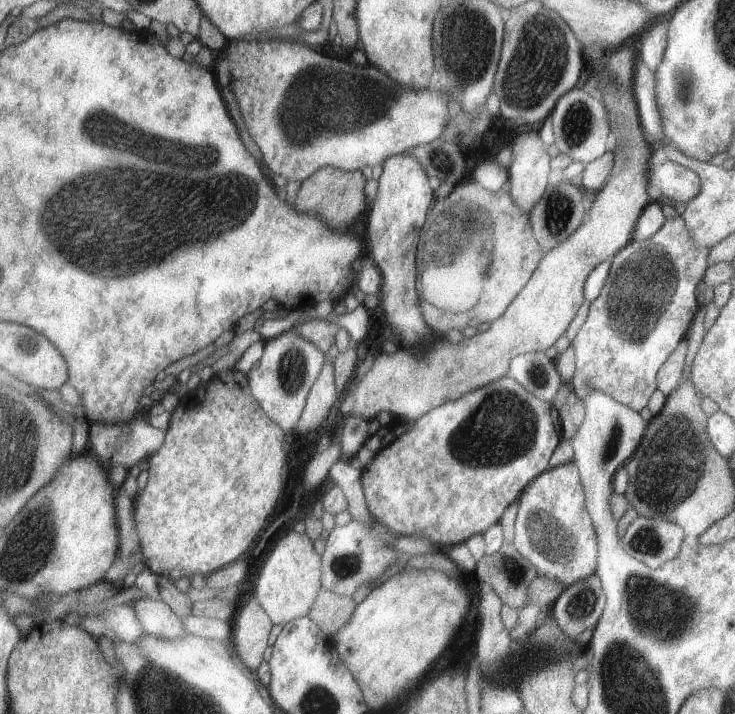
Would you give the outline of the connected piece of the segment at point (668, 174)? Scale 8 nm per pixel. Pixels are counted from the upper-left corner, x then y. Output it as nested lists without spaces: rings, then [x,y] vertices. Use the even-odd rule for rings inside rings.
[[[667,160],[661,165],[652,165],[648,168],[648,182],[656,181],[658,188],[664,199],[670,204],[676,204],[681,207],[692,200],[701,189],[701,178],[695,170],[686,168],[677,162]]]

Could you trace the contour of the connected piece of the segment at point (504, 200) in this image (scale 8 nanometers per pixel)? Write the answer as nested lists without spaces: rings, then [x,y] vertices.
[[[475,178],[462,181],[446,200],[437,201],[430,209],[429,220],[423,229],[424,268],[421,268],[421,280],[424,318],[440,334],[498,320],[534,276],[546,254],[535,237],[530,215],[516,206],[509,192],[502,189],[489,191]]]

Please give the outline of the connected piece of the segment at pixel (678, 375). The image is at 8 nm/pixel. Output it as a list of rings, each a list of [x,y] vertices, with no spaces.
[[[684,337],[680,344],[668,356],[668,360],[662,364],[657,374],[657,388],[666,396],[670,396],[682,382],[684,372],[684,358],[688,350],[688,341]]]

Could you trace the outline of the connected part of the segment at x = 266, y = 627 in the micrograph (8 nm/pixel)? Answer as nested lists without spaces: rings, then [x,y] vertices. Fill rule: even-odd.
[[[255,595],[243,610],[237,613],[233,642],[237,646],[236,651],[240,659],[250,669],[258,670],[264,664],[274,624],[271,614]]]

